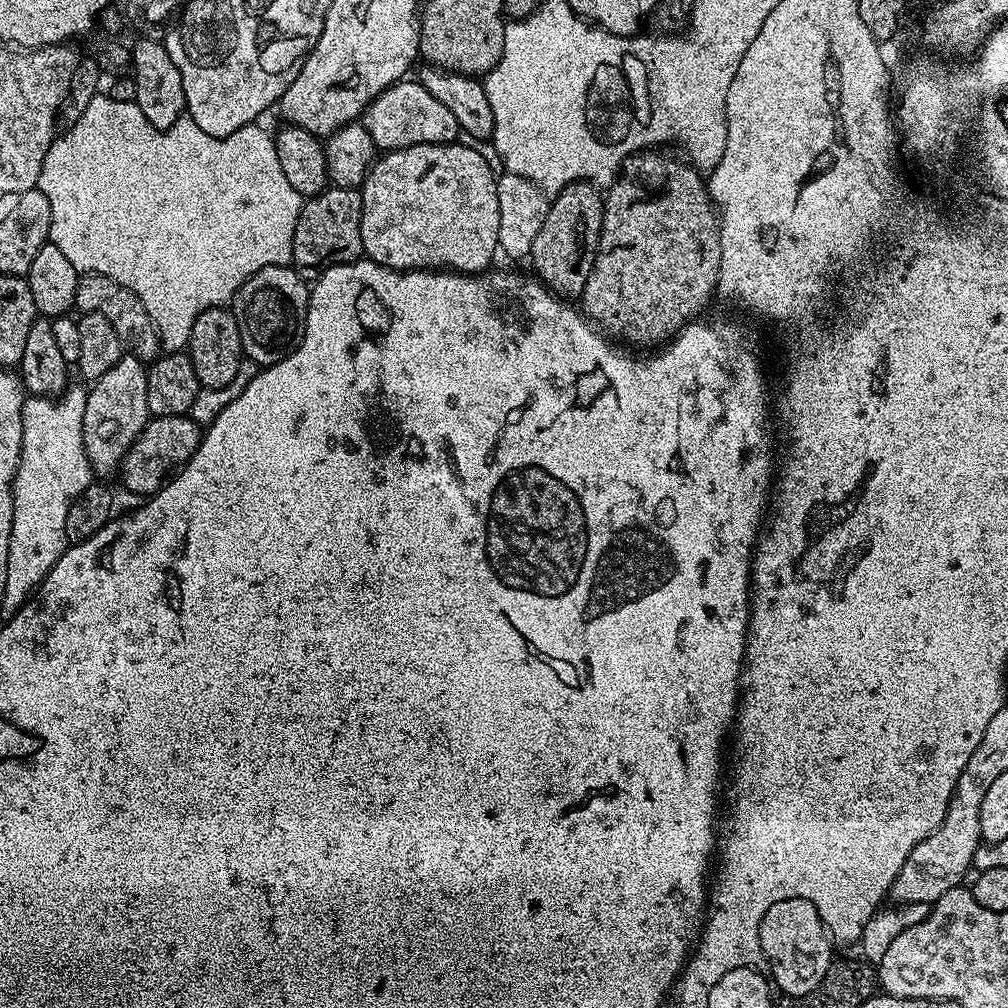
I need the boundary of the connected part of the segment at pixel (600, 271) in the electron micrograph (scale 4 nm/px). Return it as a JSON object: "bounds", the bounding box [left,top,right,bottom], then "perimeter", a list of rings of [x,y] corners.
{"bounds":[582,150,722,345],"perimeter":[[[641,150],[626,157],[624,159],[624,167],[617,175],[615,184],[607,189],[604,196],[604,217],[602,218],[600,249],[596,255],[594,270],[590,270],[590,278],[586,282],[582,297],[582,311],[593,325],[599,326],[605,333],[611,334],[613,337],[629,336],[636,344],[657,343],[656,345],[659,345],[661,342],[671,340],[680,329],[693,323],[699,317],[696,315],[711,302],[712,295],[717,295],[720,283],[720,259],[722,258],[720,217],[715,204],[712,202],[712,195],[708,193],[705,177],[697,169],[693,168],[691,163],[685,162],[683,159],[680,159],[681,161],[675,160],[672,156],[663,156],[660,152],[663,151]]]}

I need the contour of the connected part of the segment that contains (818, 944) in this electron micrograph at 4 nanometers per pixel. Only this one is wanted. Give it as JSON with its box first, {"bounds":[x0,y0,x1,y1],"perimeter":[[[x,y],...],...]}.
{"bounds":[760,898,834,997],"perimeter":[[[786,898],[775,908],[766,910],[760,931],[760,949],[764,951],[767,971],[772,971],[771,983],[780,987],[785,997],[810,994],[834,963],[834,941],[825,931],[818,910],[811,907],[806,898]]]}

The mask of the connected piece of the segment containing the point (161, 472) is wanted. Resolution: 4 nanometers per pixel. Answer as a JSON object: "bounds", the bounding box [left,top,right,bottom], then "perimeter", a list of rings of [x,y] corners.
{"bounds":[120,415,203,498],"perimeter":[[[191,415],[155,416],[149,419],[142,434],[135,440],[134,446],[124,455],[120,479],[122,478],[128,491],[140,494],[142,498],[152,495],[167,479],[168,470],[173,471],[188,463],[202,440],[203,429]]]}

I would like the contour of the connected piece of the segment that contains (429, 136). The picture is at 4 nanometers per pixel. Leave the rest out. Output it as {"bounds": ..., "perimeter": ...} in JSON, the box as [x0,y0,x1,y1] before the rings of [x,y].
{"bounds":[362,78,461,150],"perimeter":[[[412,78],[399,80],[398,83],[382,90],[382,94],[375,96],[364,110],[362,123],[370,134],[373,145],[380,150],[409,148],[415,144],[451,144],[461,135],[458,118],[454,118],[450,106],[442,106],[442,102],[438,102],[438,98],[430,94],[430,90],[426,90]]]}

